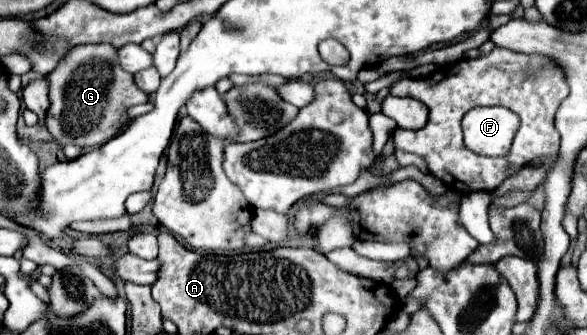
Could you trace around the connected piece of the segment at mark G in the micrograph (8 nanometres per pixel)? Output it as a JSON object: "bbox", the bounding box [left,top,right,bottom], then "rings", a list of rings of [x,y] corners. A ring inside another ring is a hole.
{"bbox":[44,45,148,147],"rings":[[[78,45],[72,47],[68,53],[68,59],[64,59],[64,63],[60,63],[60,67],[56,67],[56,71],[52,71],[48,75],[50,81],[50,107],[48,107],[48,115],[44,119],[46,129],[50,131],[50,135],[54,137],[54,141],[58,145],[78,145],[78,147],[98,147],[104,145],[108,139],[112,139],[126,123],[128,123],[128,107],[130,105],[138,105],[138,103],[146,103],[148,95],[144,91],[140,91],[134,83],[134,75],[126,73],[120,63],[116,61],[116,47],[112,45]],[[104,69],[110,69],[110,77],[104,79]]]}

